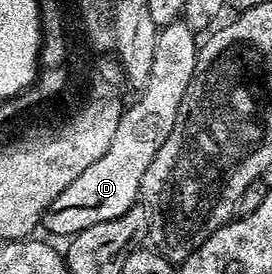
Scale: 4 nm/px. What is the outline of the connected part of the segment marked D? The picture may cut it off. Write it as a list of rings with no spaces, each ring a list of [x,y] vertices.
[[[176,20],[158,31],[152,72],[147,86],[138,95],[139,102],[120,113],[119,127],[113,136],[113,144],[109,144],[109,152],[105,152],[97,164],[89,164],[89,168],[85,168],[85,172],[81,172],[57,200],[53,200],[42,220],[49,233],[74,236],[85,228],[93,228],[93,224],[117,220],[117,216],[129,212],[129,208],[140,201],[139,185],[145,176],[145,168],[153,164],[157,152],[165,140],[169,140],[169,132],[173,132],[185,88],[189,88],[193,76],[196,53],[197,34],[186,22]]]

